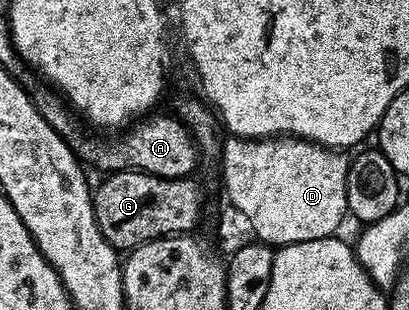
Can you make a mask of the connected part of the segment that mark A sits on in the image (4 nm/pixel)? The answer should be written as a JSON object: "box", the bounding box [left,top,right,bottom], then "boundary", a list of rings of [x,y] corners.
{"box":[29,86,200,179],"boundary":[[[41,86],[29,88],[36,109],[44,117],[44,121],[48,121],[48,125],[52,125],[52,129],[62,135],[62,139],[74,150],[83,164],[91,163],[92,166],[99,167],[102,173],[142,171],[168,179],[184,179],[195,174],[194,166],[197,165],[198,159],[200,160],[198,145],[182,120],[173,114],[151,114],[135,122],[125,133],[119,134],[122,135],[119,139],[89,139],[86,136],[87,128],[80,122],[79,116],[62,102],[49,86]]]}

